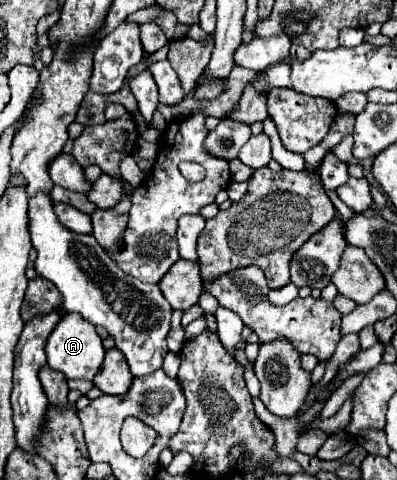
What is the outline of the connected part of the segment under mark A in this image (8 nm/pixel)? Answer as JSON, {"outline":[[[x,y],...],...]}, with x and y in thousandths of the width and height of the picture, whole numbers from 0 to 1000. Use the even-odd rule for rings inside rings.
{"outline":[[[156,652],[146,677],[136,681],[116,715],[121,760],[141,773],[156,773],[171,790],[232,794],[262,752],[262,735],[267,727],[257,719],[257,702],[242,694],[242,681],[227,669],[196,660],[196,652]]]}

